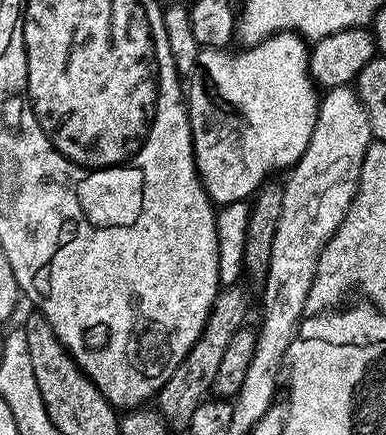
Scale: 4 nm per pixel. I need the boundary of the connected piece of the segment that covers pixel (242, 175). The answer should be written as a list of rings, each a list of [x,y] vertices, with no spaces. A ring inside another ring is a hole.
[[[288,30],[278,31],[259,44],[237,52],[210,46],[200,51],[199,61],[189,76],[191,85],[188,83],[185,88],[185,99],[187,116],[191,120],[195,168],[203,189],[216,205],[237,204],[254,197],[270,172],[278,168],[290,169],[301,154],[305,154],[321,99],[309,67],[309,44],[306,42],[298,31]]]

